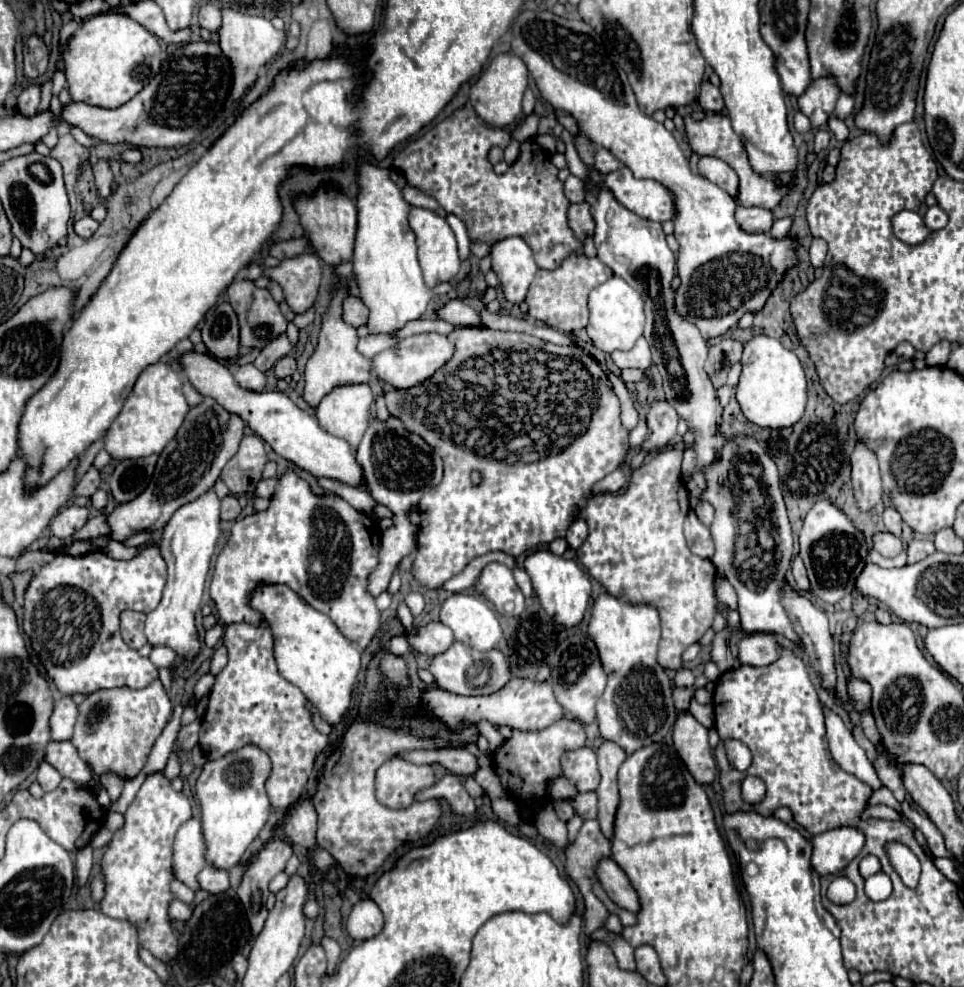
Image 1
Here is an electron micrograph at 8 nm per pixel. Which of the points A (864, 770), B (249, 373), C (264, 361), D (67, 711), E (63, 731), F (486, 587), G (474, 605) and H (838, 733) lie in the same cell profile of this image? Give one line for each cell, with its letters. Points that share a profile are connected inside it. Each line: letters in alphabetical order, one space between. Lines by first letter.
A H
B
C
D E
F
G

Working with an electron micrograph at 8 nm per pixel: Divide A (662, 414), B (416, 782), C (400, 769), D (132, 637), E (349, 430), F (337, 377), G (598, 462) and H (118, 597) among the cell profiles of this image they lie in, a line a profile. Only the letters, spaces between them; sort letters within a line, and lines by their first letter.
A
B C
D
E
F
G
H

